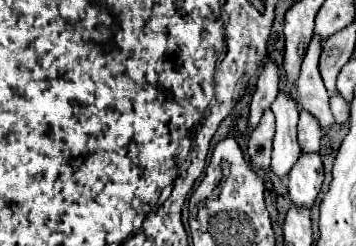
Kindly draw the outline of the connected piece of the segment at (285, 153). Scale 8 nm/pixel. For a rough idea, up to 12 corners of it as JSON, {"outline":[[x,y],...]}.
{"outline":[[279,91],[271,171],[285,179],[301,155],[299,109]]}

